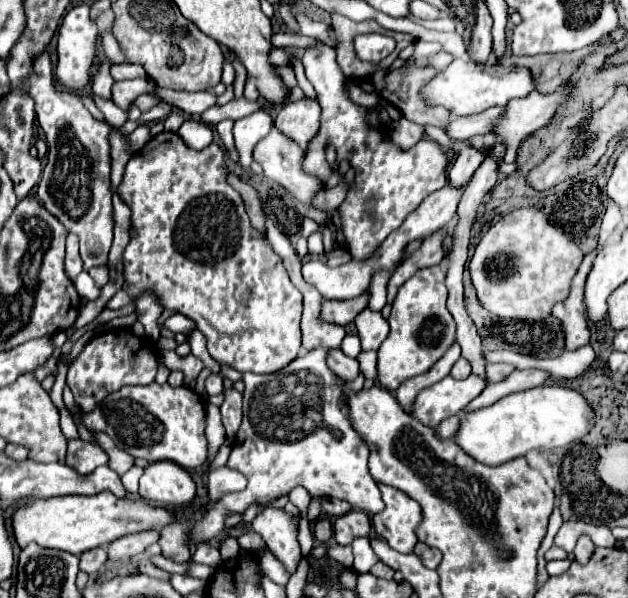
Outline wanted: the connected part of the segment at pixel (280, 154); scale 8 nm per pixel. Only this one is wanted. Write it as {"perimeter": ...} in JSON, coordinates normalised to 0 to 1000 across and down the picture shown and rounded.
{"perimeter":[[[435,214],[432,224],[425,224],[425,231],[419,231],[403,251],[403,264],[419,278],[425,298],[451,308],[479,338],[495,338],[498,324],[514,314],[514,308],[479,288],[476,274],[482,258],[479,244],[441,214]]]}

